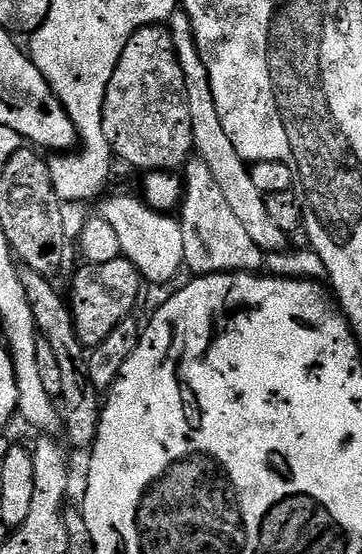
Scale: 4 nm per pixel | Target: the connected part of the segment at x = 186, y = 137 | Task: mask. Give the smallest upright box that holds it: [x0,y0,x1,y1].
[103,26,194,173]

